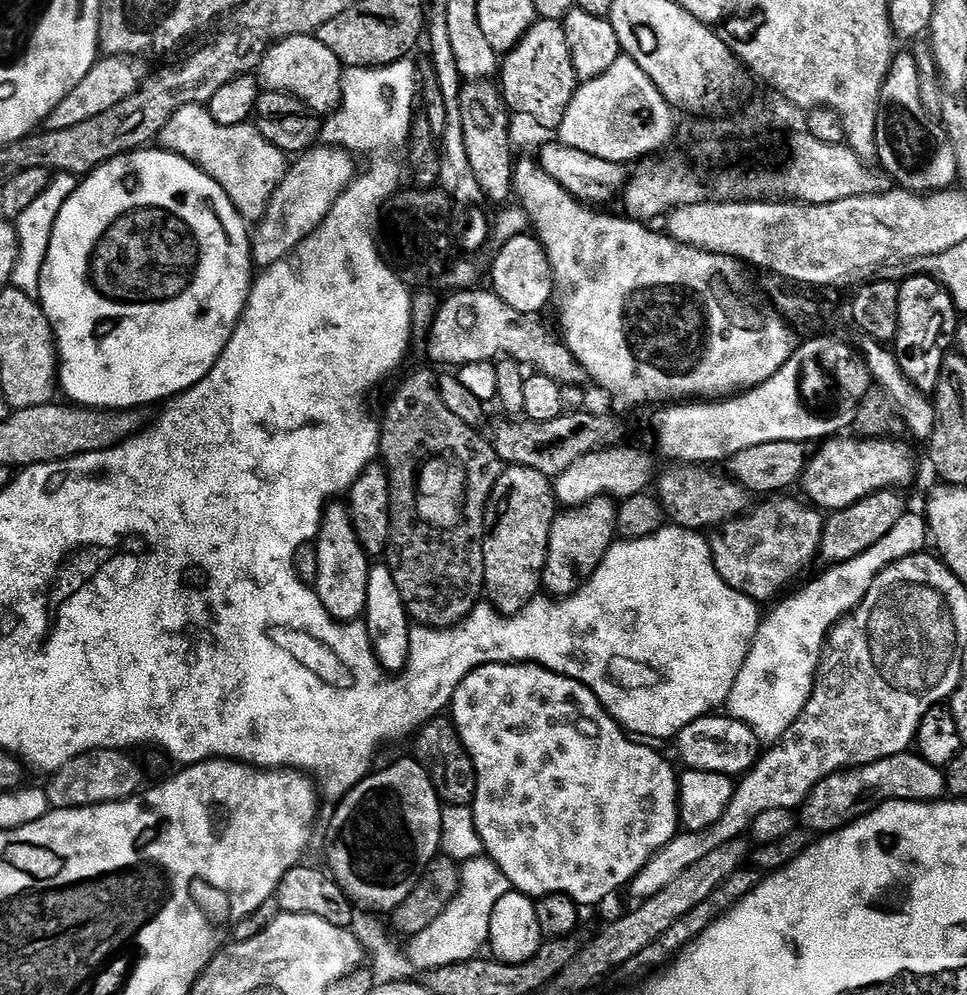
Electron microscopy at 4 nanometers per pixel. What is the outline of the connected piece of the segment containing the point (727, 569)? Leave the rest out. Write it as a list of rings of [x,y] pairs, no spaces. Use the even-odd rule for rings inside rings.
[[[788,498],[776,500],[776,520],[772,520],[772,512],[754,516],[749,511],[736,519],[736,528],[732,528],[732,532],[719,529],[722,535],[728,536],[732,552],[715,552],[712,555],[715,569],[728,586],[757,602],[770,599],[811,558],[813,560],[819,550],[825,517],[815,507],[804,509],[802,505],[791,504],[785,499]]]

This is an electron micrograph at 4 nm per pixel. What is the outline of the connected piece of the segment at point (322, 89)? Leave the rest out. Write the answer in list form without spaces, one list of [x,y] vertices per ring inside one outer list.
[[[314,34],[275,41],[262,58],[258,69],[259,79],[265,89],[276,88],[279,92],[298,98],[312,114],[331,114],[339,109],[340,102],[344,99],[344,73],[345,69],[336,59],[334,50],[322,46]]]

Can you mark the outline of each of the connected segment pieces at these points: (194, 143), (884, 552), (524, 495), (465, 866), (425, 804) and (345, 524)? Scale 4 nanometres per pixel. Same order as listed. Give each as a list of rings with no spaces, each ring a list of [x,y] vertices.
[[[202,104],[182,106],[166,122],[158,137],[163,151],[173,152],[198,166],[230,198],[230,202],[248,222],[259,222],[267,214],[272,195],[287,174],[290,160],[278,146],[271,145],[252,122],[222,126],[214,122],[207,107]]]
[[[912,510],[905,511],[904,516],[902,516],[898,522],[895,523],[893,527],[891,527],[890,532],[886,534],[884,538],[878,540],[878,542],[874,543],[874,546],[870,546],[868,550],[862,553],[860,556],[856,558],[852,558],[850,561],[846,561],[844,564],[837,564],[835,567],[829,567],[827,569],[826,574],[821,580],[812,580],[808,585],[805,586],[801,592],[796,592],[793,594],[789,600],[784,600],[780,605],[777,606],[776,609],[773,610],[772,613],[765,615],[763,619],[760,621],[760,629],[756,632],[756,637],[752,640],[752,648],[748,651],[748,657],[746,658],[746,662],[740,668],[740,673],[738,674],[738,678],[734,682],[734,686],[730,690],[730,694],[728,695],[728,702],[726,705],[726,712],[729,717],[733,717],[735,720],[740,720],[742,723],[747,724],[749,730],[755,736],[755,739],[759,741],[764,746],[771,746],[777,741],[779,741],[781,736],[786,734],[786,730],[790,730],[790,726],[794,721],[798,718],[798,714],[802,714],[802,710],[806,706],[806,702],[812,696],[812,687],[814,686],[814,682],[816,681],[816,667],[820,665],[820,657],[824,650],[824,645],[828,639],[828,633],[832,631],[833,628],[836,627],[837,624],[840,623],[841,619],[847,615],[849,615],[850,609],[859,601],[867,592],[870,590],[870,586],[872,585],[872,581],[876,579],[878,574],[882,574],[887,568],[892,564],[896,564],[902,558],[906,558],[907,556],[918,556],[921,555],[925,551],[924,547],[929,547],[930,544],[930,533],[928,530],[928,521],[925,519],[923,515],[920,516],[916,512],[912,512]]]
[[[507,465],[492,490],[486,513],[490,516],[494,516],[494,513],[498,514],[495,520],[493,517],[492,525],[484,537],[484,587],[486,596],[492,607],[500,615],[513,616],[523,610],[528,601],[537,599],[539,592],[536,591],[541,591],[542,588],[544,568],[548,564],[550,530],[558,515],[558,501],[555,497],[553,483],[548,476],[532,467]]]
[[[477,858],[462,864],[460,892],[452,899],[450,906],[446,906],[446,910],[442,910],[442,914],[438,914],[438,918],[434,918],[434,922],[430,922],[426,930],[422,930],[422,934],[426,934],[428,938],[428,946],[432,946],[434,954],[442,958],[442,962],[436,962],[436,968],[477,959],[483,953],[480,952],[483,948],[485,951],[494,906],[498,906],[498,898],[502,898],[509,891],[506,874],[502,874],[500,867],[492,860]]]
[[[415,758],[400,760],[381,772],[376,770],[365,776],[337,804],[340,805],[328,824],[327,867],[344,893],[357,905],[365,904],[376,912],[391,914],[403,902],[406,894],[414,890],[420,875],[441,851],[443,807],[432,785],[429,769]]]
[[[332,502],[325,507],[320,521],[320,534],[316,547],[316,584],[314,591],[322,606],[341,622],[356,622],[365,615],[368,607],[368,569],[370,557],[356,536],[352,513],[343,503]]]

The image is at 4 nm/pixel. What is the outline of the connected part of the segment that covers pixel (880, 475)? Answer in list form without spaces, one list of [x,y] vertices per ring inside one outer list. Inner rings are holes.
[[[829,438],[819,445],[816,453],[804,465],[802,485],[817,509],[834,513],[854,506],[859,500],[889,490],[903,490],[916,476],[916,456],[900,438],[844,440]]]

